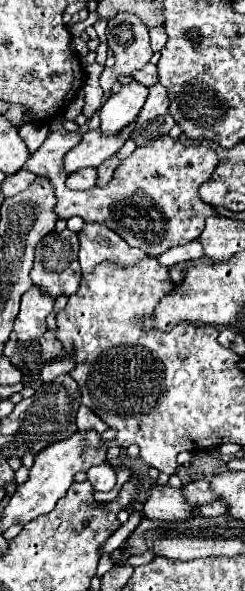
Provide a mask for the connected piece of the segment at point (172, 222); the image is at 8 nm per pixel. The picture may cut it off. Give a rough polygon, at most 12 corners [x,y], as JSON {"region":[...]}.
{"region":[[52,131],[26,161],[60,219],[102,223],[158,257],[216,215],[198,195],[208,145],[160,135],[90,191],[64,185],[82,135]]}

